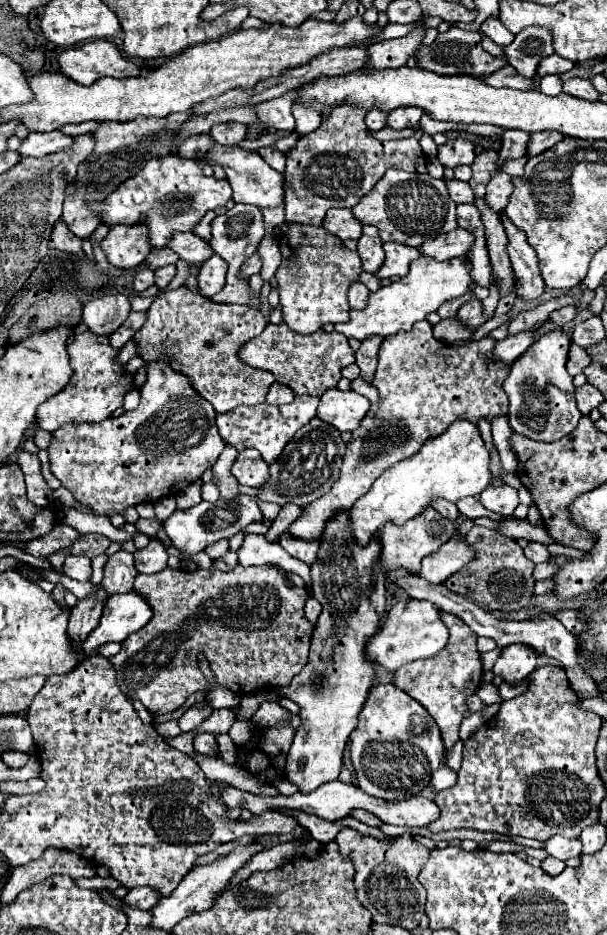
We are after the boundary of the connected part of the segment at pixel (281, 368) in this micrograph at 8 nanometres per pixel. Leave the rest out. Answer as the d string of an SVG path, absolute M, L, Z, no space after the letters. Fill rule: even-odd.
M266 325L266 329L240 349L240 357L252 367L266 369L274 375L276 383L290 387L296 395L322 395L326 389L334 389L342 379L342 369L356 361L348 339L342 333L326 333L324 329L312 335L300 335L282 325Z

